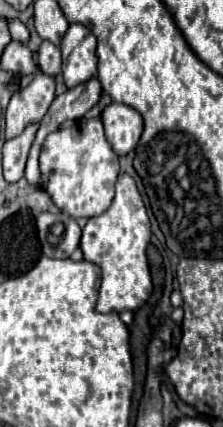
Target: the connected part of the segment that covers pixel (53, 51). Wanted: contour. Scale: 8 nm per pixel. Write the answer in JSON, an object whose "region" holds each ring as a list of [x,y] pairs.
{"region":[[[48,40],[42,42],[42,46],[38,48],[38,66],[44,74],[48,76],[56,76],[60,74],[60,66],[62,66],[62,58],[60,58],[60,48]]]}

